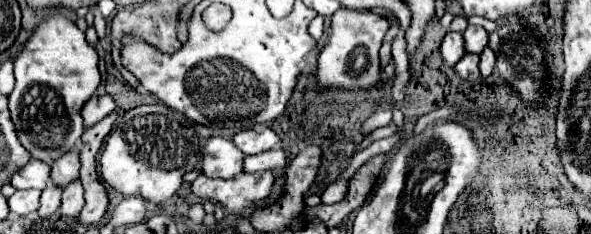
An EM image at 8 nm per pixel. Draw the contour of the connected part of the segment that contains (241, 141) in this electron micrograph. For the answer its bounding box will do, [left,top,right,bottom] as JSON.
[234,127,280,155]

